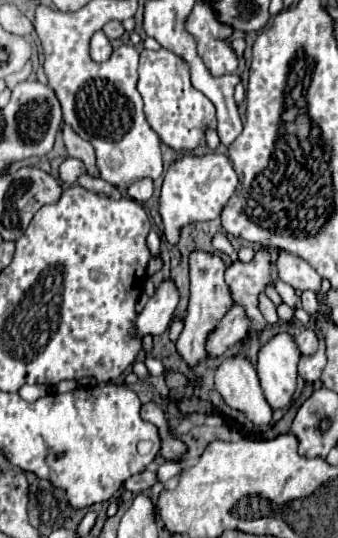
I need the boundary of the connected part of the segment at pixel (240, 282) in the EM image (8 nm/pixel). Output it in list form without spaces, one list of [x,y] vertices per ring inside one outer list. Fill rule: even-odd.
[[[258,251],[252,261],[234,261],[226,269],[226,285],[230,289],[230,297],[234,305],[242,305],[246,309],[246,317],[250,317],[250,335],[242,339],[242,347],[248,347],[252,337],[258,337],[268,327],[260,307],[258,307],[258,295],[264,293],[266,285],[272,283],[270,277],[272,261],[268,253]]]

